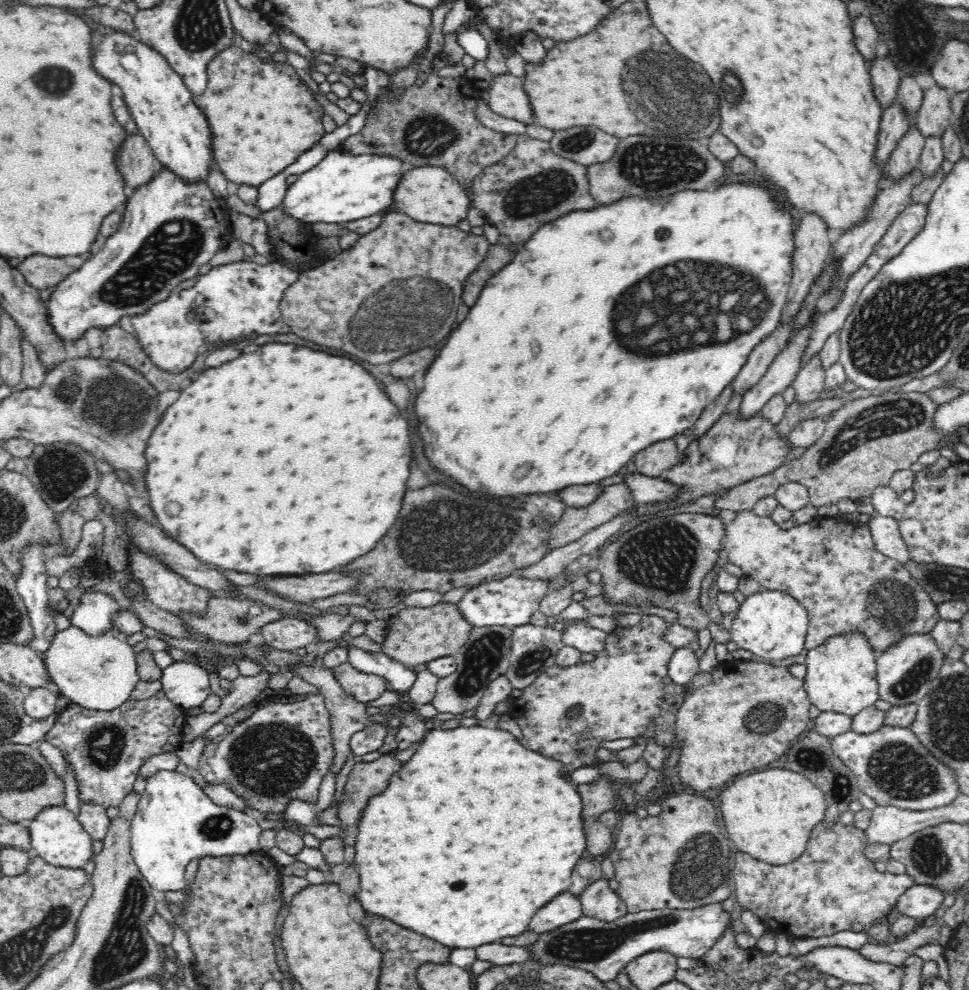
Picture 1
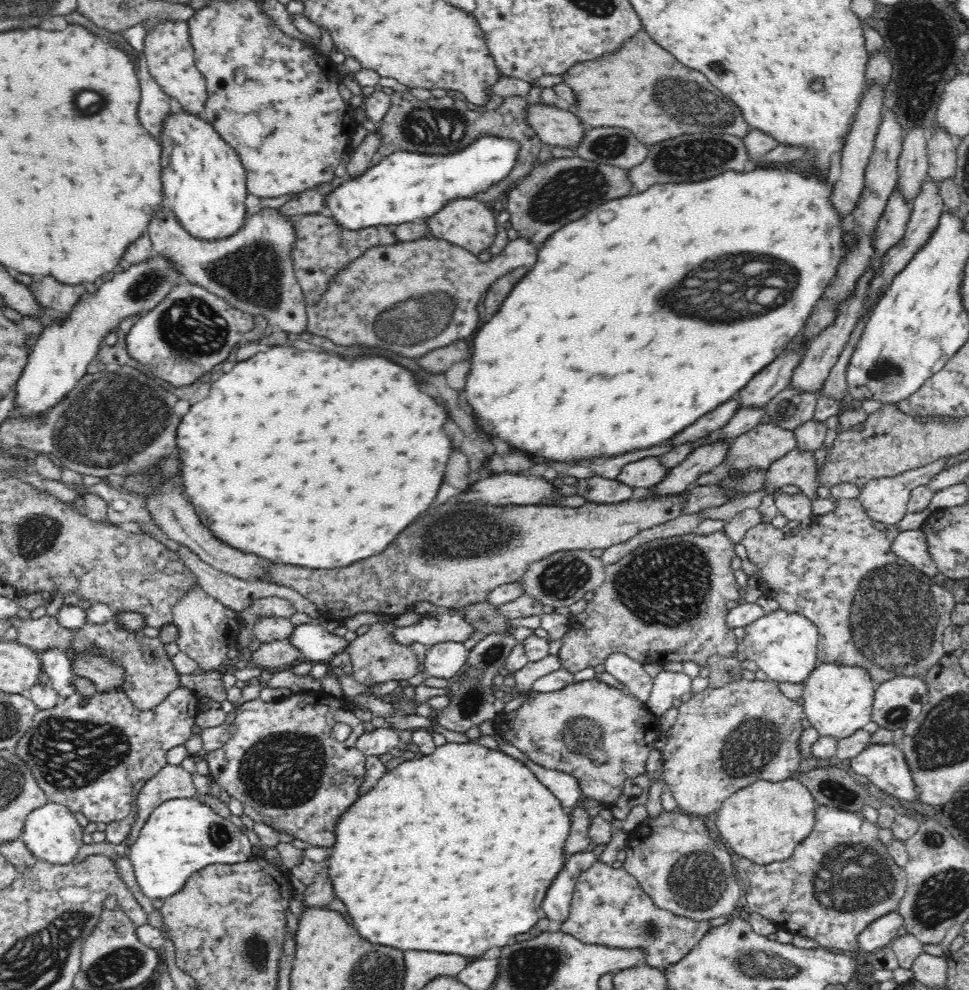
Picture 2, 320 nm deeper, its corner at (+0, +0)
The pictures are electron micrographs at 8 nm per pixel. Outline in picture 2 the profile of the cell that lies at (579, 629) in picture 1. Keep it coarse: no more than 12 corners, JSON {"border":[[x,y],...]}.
{"border":[[614,653],[605,671],[631,698],[647,706],[653,670],[643,662]]}

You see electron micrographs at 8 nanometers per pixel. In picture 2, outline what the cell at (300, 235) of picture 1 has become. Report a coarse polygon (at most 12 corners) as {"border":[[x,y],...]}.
{"border":[[305,214],[291,258],[307,306],[391,227],[349,230]]}

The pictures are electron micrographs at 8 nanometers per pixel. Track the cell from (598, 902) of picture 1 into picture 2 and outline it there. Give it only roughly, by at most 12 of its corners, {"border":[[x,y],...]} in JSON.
{"border":[[626,869],[579,874],[560,931],[642,949],[661,970],[710,929],[658,908]]}

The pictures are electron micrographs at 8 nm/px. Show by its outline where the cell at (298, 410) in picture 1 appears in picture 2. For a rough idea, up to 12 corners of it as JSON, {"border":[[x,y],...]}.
{"border":[[382,356],[234,366],[178,426],[202,524],[269,563],[388,548],[448,412]]}

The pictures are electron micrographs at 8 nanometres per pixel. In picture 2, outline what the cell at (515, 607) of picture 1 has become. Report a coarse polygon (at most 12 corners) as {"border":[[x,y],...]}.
{"border":[[446,608],[405,627],[390,624],[396,643],[428,648],[463,643],[475,630]]}

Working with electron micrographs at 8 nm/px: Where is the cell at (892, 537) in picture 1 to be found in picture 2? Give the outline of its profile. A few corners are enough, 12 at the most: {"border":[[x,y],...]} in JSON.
{"border":[[921,529],[900,531],[892,551],[929,577],[939,573]]}

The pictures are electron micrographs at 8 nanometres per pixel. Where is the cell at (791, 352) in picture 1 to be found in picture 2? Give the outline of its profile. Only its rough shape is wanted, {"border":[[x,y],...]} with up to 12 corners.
{"border":[[728,443],[693,451],[647,490],[681,493],[720,465]]}

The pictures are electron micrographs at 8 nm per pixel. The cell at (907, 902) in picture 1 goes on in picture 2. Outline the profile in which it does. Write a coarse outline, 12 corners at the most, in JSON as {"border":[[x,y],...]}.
{"border":[[897,910],[877,918],[858,935],[863,957],[898,936]]}

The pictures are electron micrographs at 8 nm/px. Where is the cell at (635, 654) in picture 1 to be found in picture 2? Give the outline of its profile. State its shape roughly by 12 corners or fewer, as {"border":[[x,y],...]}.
{"border":[[595,677],[532,690],[501,738],[611,807],[662,735]]}

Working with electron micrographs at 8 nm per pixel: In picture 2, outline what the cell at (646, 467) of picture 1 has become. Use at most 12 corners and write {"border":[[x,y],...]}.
{"border":[[658,457],[624,465],[615,479],[641,492],[667,471]]}

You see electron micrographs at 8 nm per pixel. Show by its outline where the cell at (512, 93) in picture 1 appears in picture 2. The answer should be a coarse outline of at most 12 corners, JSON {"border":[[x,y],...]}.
{"border":[[530,104],[541,141],[576,150],[588,130],[563,105]]}

